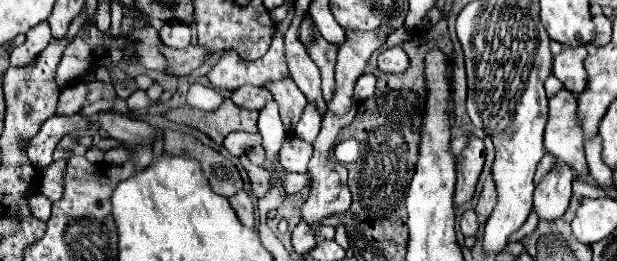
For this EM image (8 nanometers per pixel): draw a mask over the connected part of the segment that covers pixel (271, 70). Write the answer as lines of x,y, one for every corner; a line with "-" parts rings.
278,32
274,34
270,50
262,58
244,62
234,52
226,52
206,74
214,88
224,90
236,90
244,84
264,86
266,82
274,82
284,76
288,76
288,66
284,58
284,38

